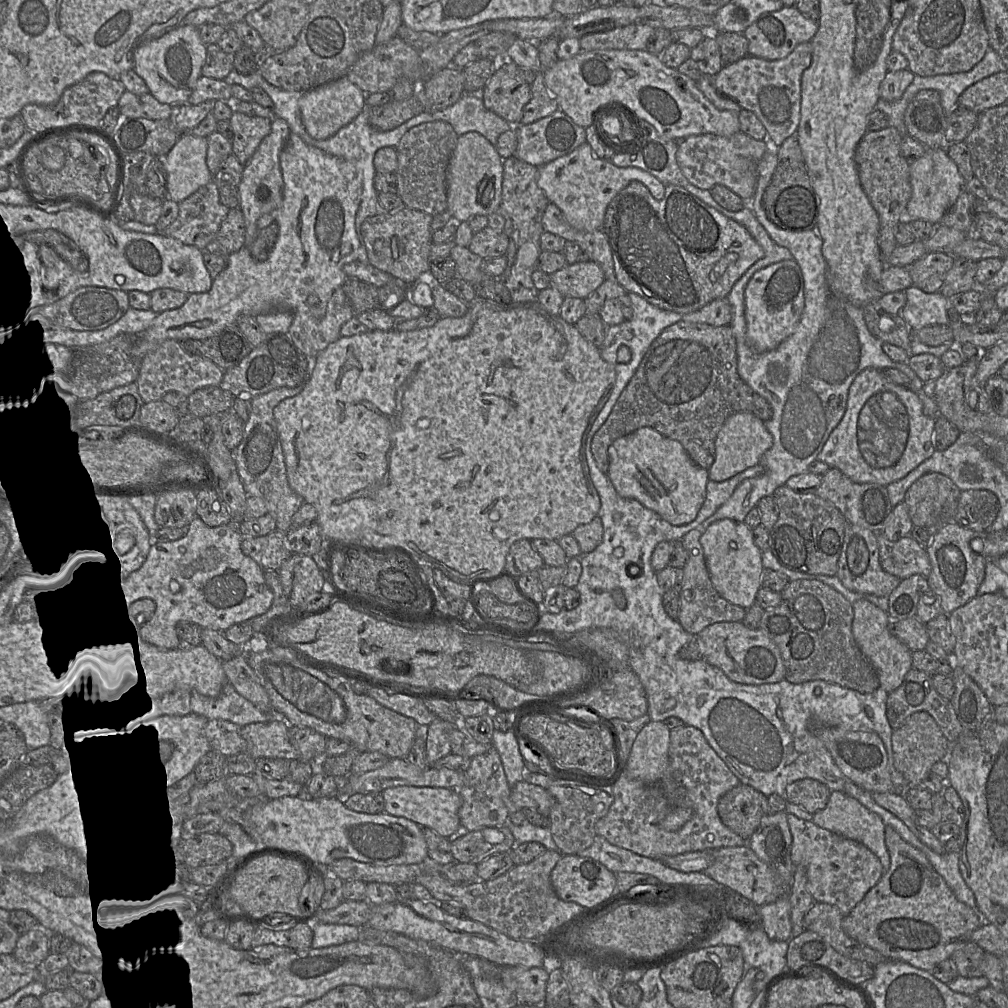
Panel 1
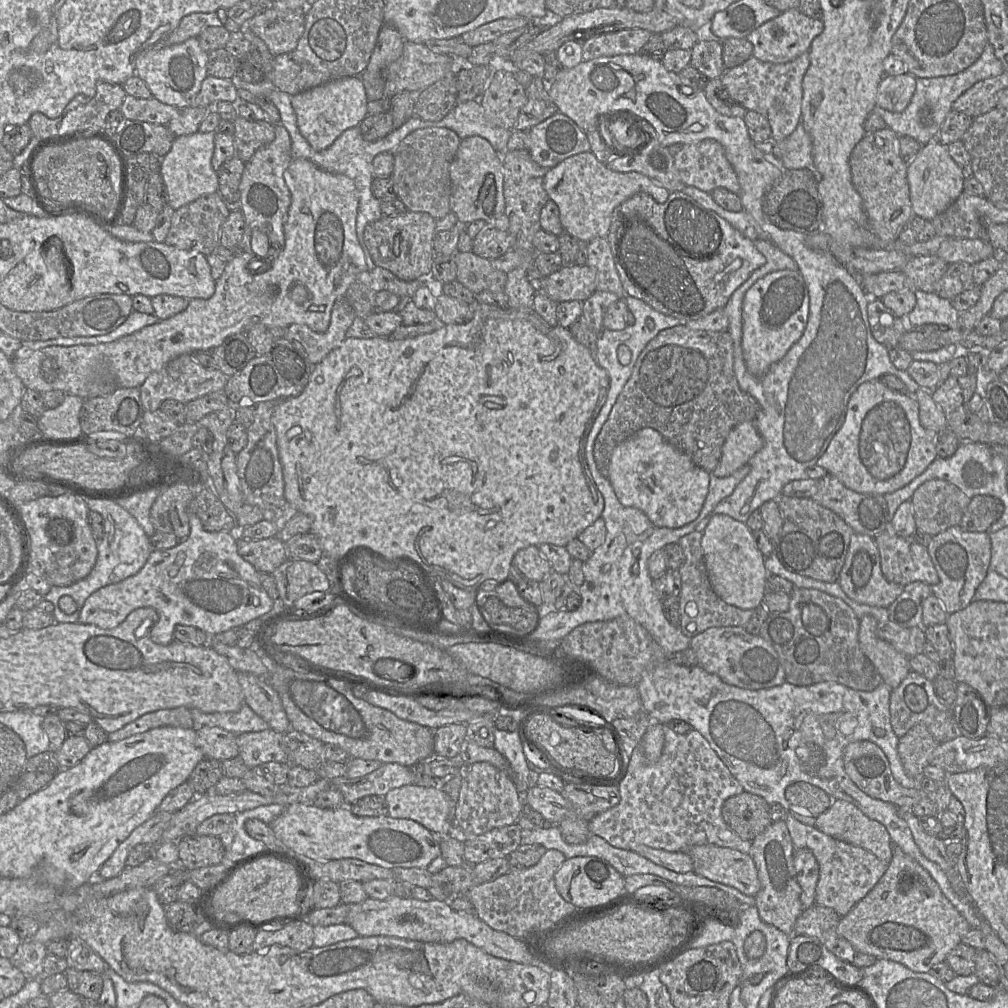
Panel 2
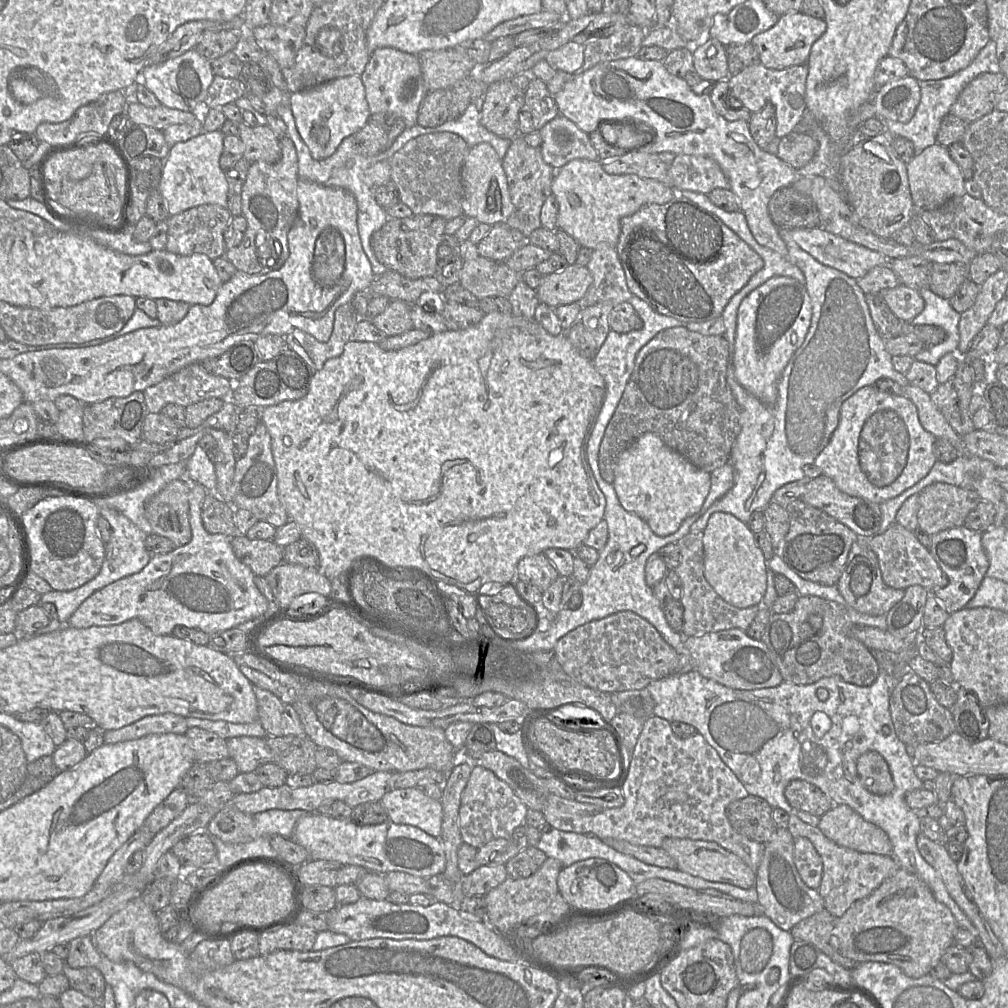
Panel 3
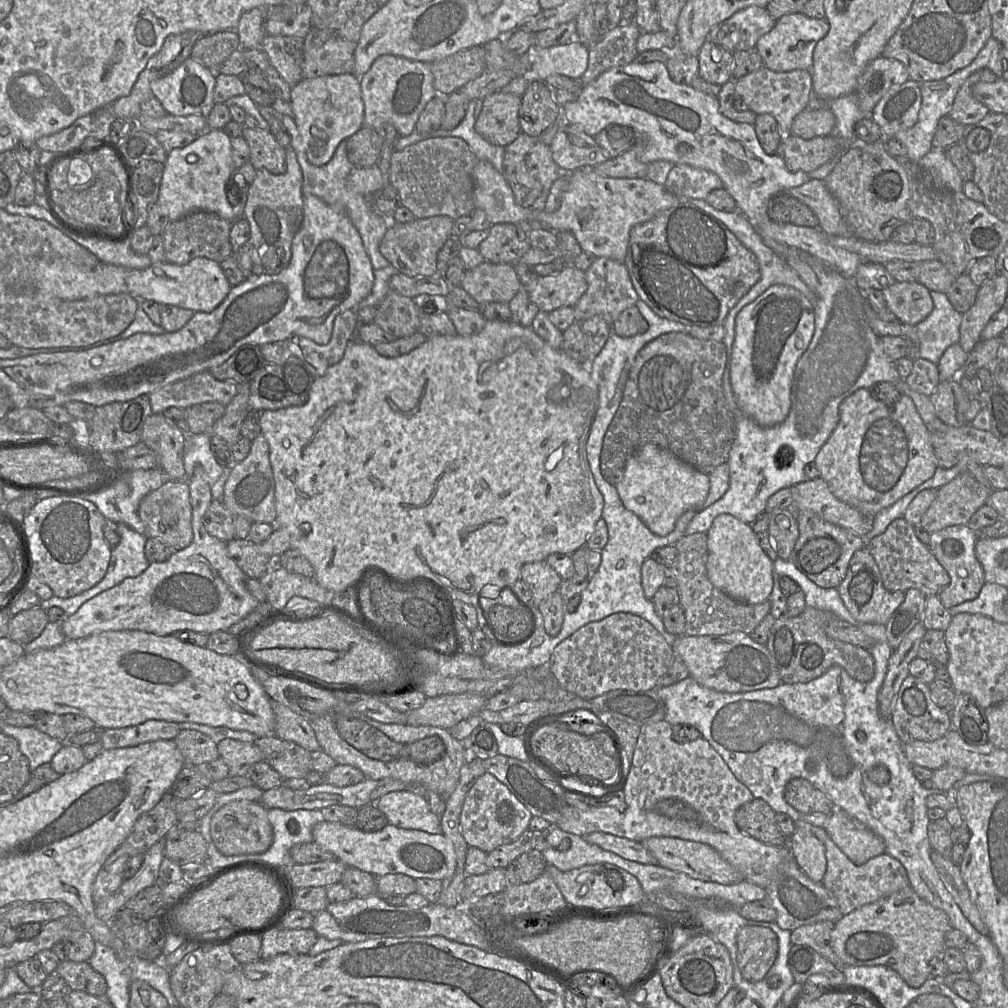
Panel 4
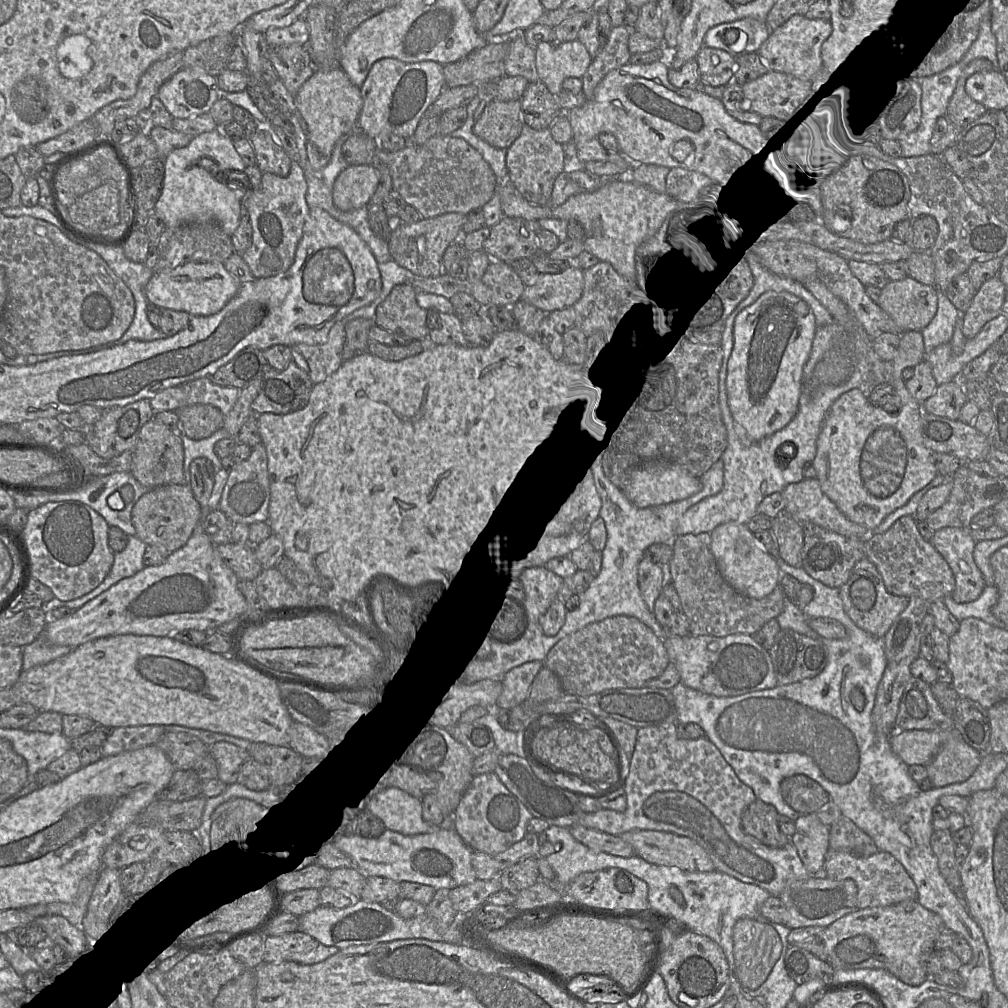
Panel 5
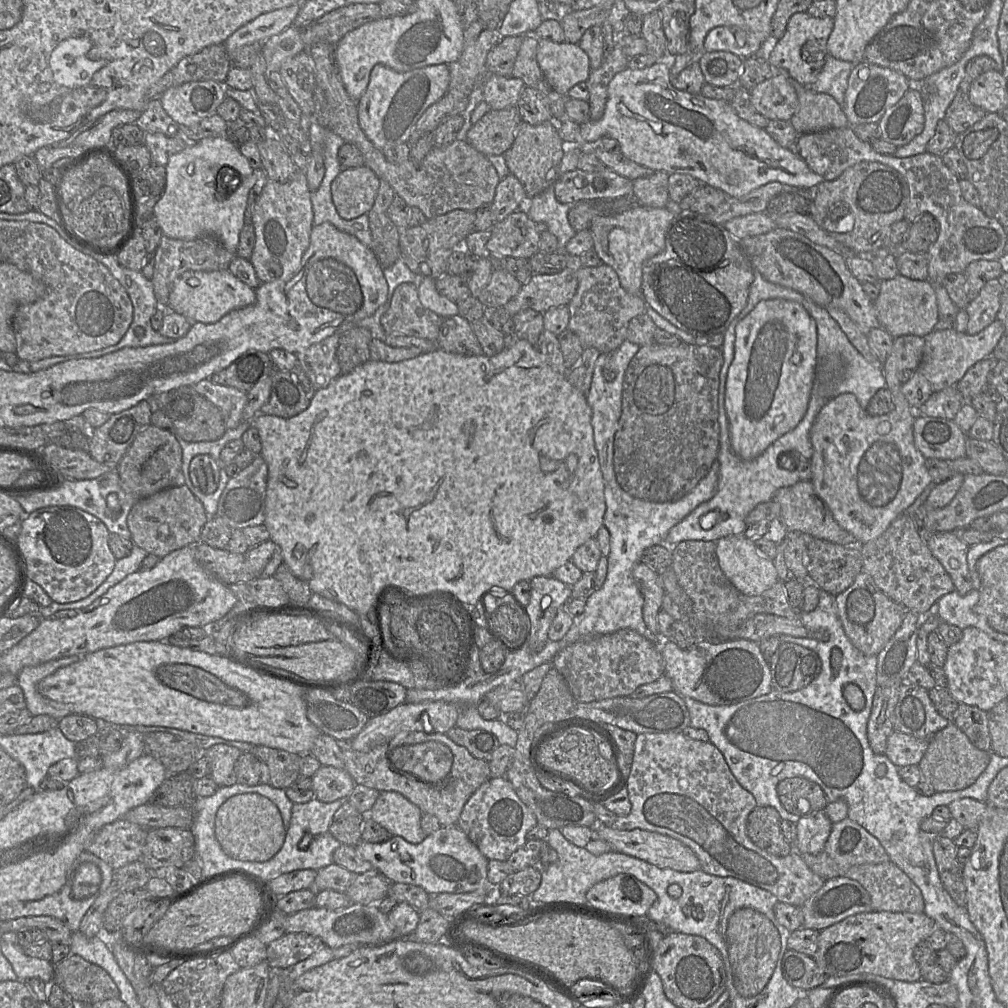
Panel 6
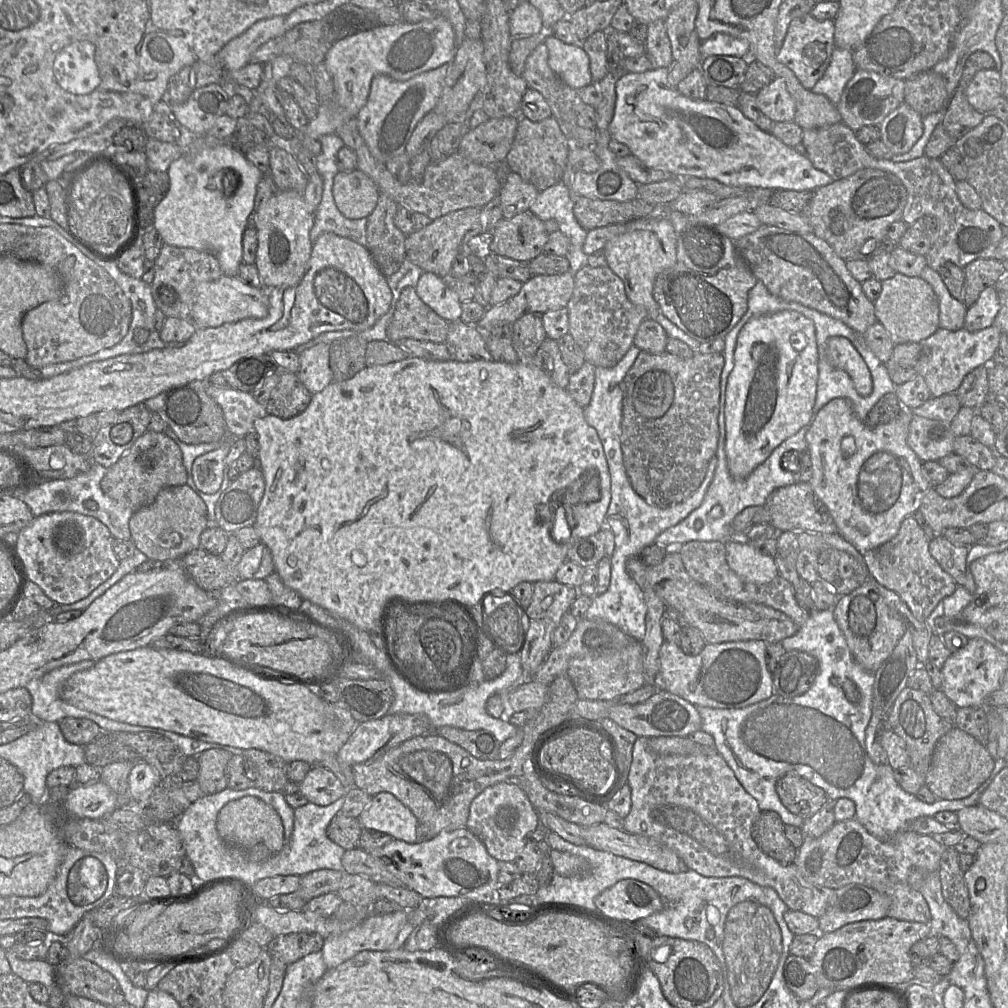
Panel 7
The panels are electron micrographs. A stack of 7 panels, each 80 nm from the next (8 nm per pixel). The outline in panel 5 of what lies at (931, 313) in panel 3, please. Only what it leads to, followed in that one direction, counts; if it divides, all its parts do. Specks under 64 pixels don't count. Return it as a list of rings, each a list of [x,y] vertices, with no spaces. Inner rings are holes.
[[[945,291],[937,292],[938,308],[932,321],[921,330],[924,351],[930,353],[941,344],[951,341],[961,312],[953,305]]]

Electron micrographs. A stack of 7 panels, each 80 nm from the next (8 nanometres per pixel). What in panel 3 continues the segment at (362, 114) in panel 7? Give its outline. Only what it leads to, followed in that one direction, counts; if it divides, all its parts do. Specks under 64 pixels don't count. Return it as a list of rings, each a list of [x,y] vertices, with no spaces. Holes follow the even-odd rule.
[[[378,48],[371,54],[360,77],[365,88],[370,116],[380,112],[391,112],[401,117],[406,127],[417,124],[420,104],[428,92],[417,56],[395,48]]]

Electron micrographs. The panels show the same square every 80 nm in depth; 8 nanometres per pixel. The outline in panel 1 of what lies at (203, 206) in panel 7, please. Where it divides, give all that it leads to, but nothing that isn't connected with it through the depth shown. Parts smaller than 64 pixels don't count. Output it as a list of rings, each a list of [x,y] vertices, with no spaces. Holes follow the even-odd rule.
[[[183,133],[164,156],[168,198],[180,203],[213,180],[207,163],[207,138]]]

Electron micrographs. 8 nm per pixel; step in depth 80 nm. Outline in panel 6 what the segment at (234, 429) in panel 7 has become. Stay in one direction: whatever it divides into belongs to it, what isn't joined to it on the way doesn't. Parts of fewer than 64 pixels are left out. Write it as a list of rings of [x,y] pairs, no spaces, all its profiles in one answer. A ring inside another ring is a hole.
[[[211,379],[196,383],[194,389],[221,410],[227,429],[236,428],[243,420],[247,393],[234,387],[215,384]]]

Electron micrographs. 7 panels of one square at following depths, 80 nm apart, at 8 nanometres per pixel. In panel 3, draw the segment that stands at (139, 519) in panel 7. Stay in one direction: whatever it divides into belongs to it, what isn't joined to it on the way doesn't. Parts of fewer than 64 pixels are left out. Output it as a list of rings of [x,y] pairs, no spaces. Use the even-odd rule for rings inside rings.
[[[188,478],[170,482],[145,502],[144,515],[152,534],[170,539],[176,547],[188,544],[192,532],[189,523]]]

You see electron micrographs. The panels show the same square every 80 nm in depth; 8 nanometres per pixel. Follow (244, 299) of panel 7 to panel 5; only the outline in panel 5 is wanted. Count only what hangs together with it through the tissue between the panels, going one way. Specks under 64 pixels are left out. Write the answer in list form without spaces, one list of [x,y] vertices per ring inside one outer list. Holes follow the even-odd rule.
[[[190,262],[171,270],[155,272],[145,287],[148,303],[160,309],[184,311],[191,316],[210,316],[219,312],[239,291],[242,283],[219,262]]]

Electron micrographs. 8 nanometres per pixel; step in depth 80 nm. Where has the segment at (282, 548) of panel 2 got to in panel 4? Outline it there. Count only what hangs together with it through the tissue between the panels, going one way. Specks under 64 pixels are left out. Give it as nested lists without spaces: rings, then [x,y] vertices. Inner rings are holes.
[[[236,538],[226,544],[229,557],[247,578],[260,579],[274,564],[275,560],[262,552],[261,544]]]

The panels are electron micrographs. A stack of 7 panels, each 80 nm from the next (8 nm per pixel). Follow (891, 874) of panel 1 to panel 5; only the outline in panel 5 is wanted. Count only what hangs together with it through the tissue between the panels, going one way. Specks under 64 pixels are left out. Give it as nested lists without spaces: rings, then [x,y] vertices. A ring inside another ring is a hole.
[[[918,900],[903,901],[886,907],[870,907],[847,914],[825,929],[827,962],[835,970],[885,969],[910,986],[919,986],[928,974],[922,966],[922,955],[935,949],[936,939],[945,927],[942,918],[923,907]]]

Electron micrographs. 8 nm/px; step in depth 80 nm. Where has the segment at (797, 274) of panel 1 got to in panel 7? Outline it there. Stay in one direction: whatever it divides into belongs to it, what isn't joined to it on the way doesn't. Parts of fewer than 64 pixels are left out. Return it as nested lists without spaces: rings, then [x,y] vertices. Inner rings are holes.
[[[793,310],[751,318],[740,330],[725,403],[725,454],[730,474],[746,478],[772,451],[812,419],[818,380],[818,353],[813,322]]]

